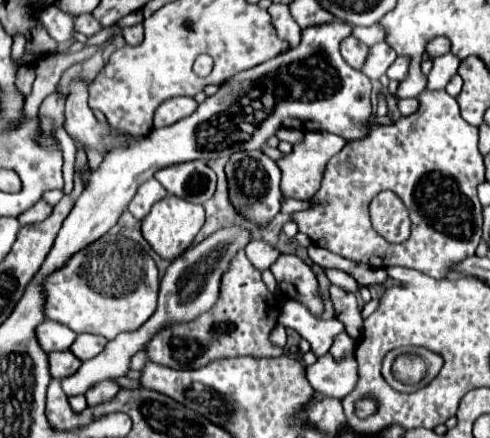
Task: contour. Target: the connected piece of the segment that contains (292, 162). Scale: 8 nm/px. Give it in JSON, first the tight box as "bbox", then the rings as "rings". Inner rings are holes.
{"bbox":[277,132,346,200],"rings":[[[305,132],[303,142],[295,144],[289,154],[277,160],[277,166],[281,170],[281,192],[285,198],[297,198],[297,200],[307,200],[311,198],[321,184],[323,170],[327,160],[337,154],[346,144],[346,141],[335,134],[327,132]]]}

